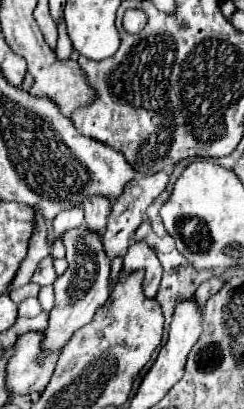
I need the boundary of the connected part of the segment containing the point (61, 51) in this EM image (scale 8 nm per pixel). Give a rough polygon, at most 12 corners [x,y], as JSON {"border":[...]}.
{"border":[[65,22],[58,24],[56,54],[58,59],[70,57],[73,47]]}

